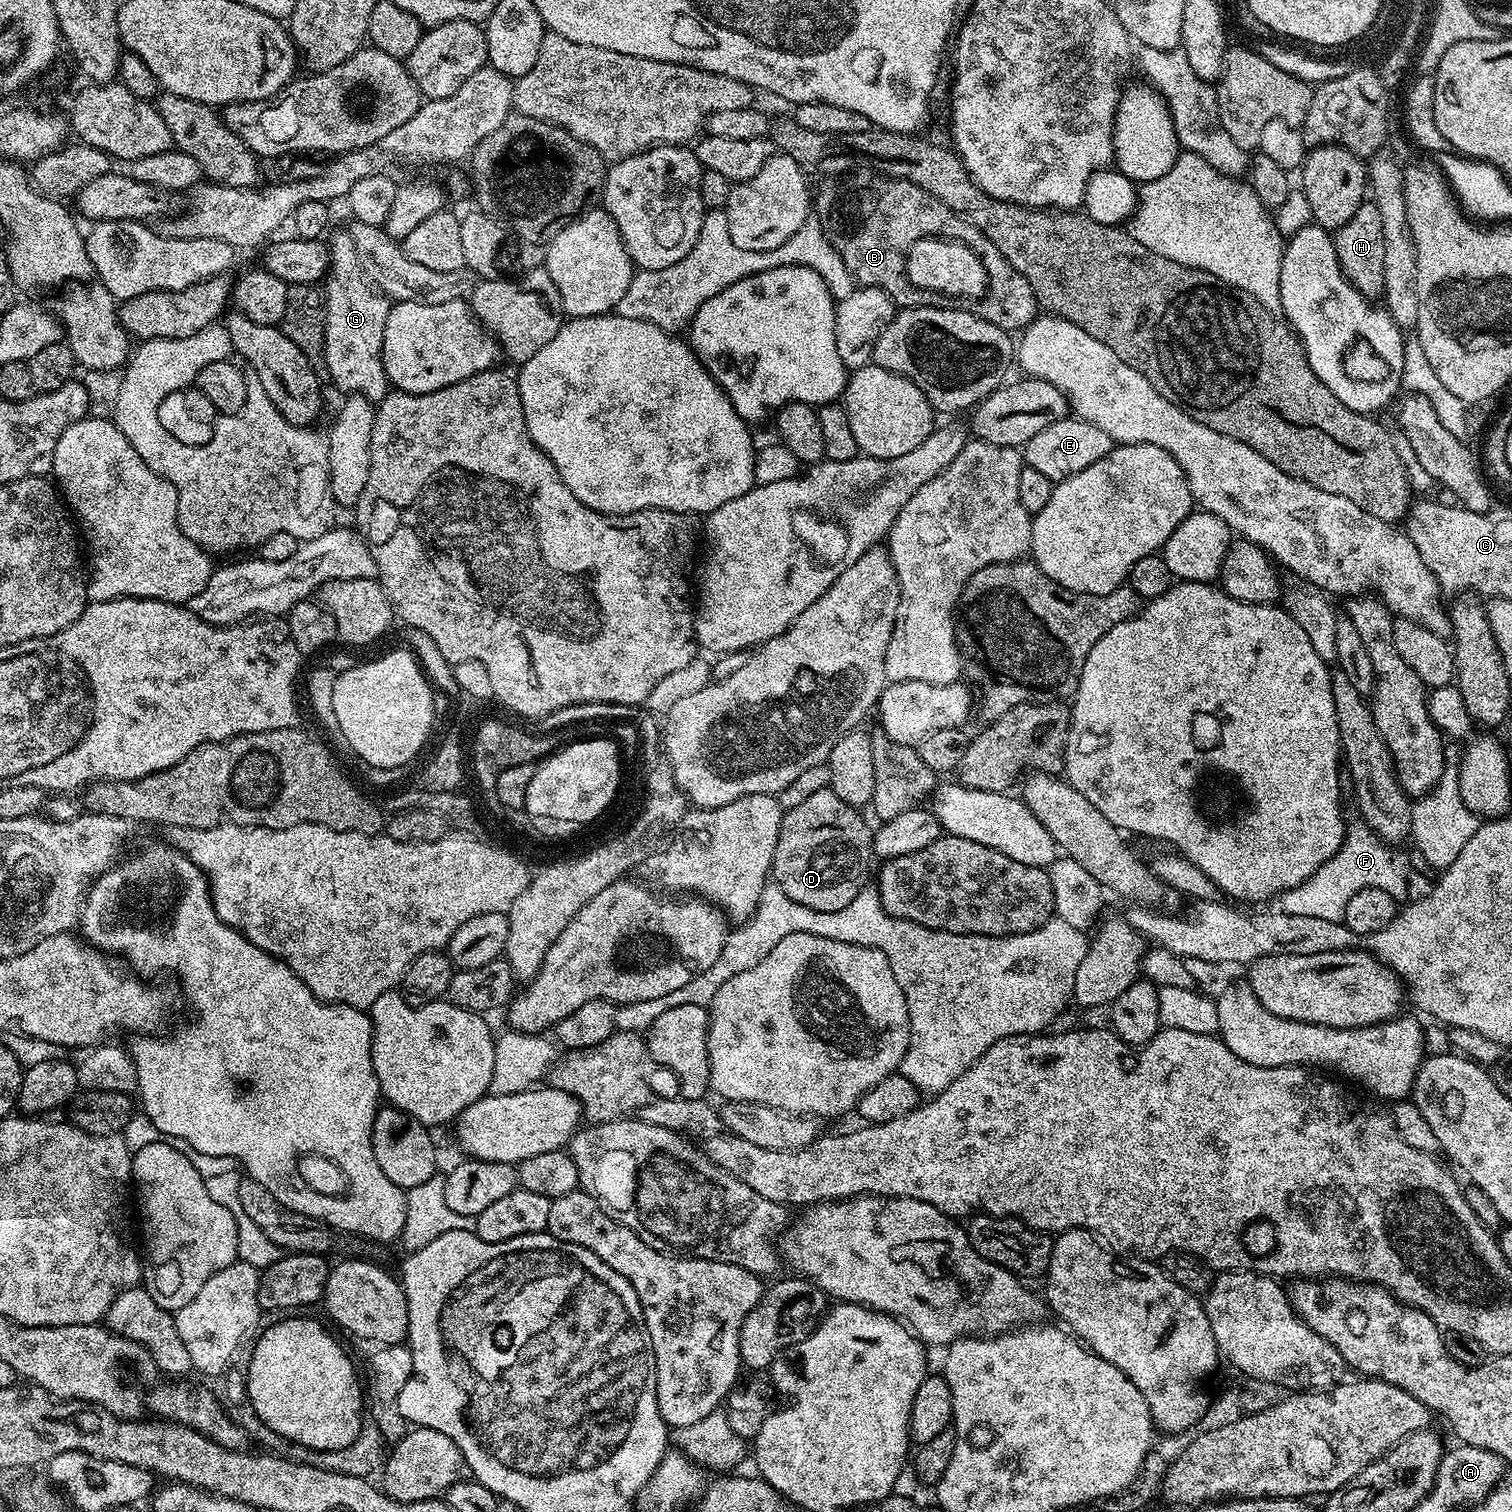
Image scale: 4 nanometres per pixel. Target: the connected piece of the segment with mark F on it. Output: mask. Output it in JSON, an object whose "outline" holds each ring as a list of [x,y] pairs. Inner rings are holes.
{"outline":[[[1363,822],[1349,823],[1342,846],[1326,863],[1318,866],[1304,882],[1279,897],[1279,907],[1286,914],[1302,914],[1309,918],[1327,918],[1329,922],[1341,922],[1346,914],[1350,898],[1358,890],[1373,888],[1386,890],[1397,902],[1409,899],[1408,887],[1412,884],[1412,868],[1408,856],[1399,847],[1386,843]]]}

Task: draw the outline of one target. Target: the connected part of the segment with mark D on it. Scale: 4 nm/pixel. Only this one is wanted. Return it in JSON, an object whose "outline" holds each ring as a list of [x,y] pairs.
{"outline":[[[829,787],[818,790],[818,794],[806,798],[806,802],[785,811],[770,876],[779,888],[786,890],[786,898],[790,898],[792,903],[810,906],[810,910],[819,912],[833,912],[842,910],[842,906],[850,906],[850,902],[858,898],[874,872],[874,832],[871,827],[868,829],[867,822],[860,815],[861,809],[842,802],[842,798],[838,798],[838,794],[834,794]]]}

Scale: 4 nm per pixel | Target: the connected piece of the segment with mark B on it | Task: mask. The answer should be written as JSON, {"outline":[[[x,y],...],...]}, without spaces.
{"outline":[[[868,170],[872,172],[852,172],[849,176],[840,176],[837,180],[828,180],[820,188],[820,193],[817,191],[814,196],[814,212],[818,217],[820,225],[824,228],[824,234],[831,240],[832,245],[836,248],[836,253],[842,258],[842,262],[850,270],[853,281],[857,285],[866,287],[878,287],[886,292],[888,298],[896,304],[897,309],[902,308],[939,308],[942,304],[942,296],[939,292],[931,292],[929,289],[919,288],[908,277],[908,262],[906,259],[906,253],[917,244],[920,239],[926,239],[928,237],[943,237],[946,240],[956,240],[963,244],[968,245],[973,251],[980,256],[982,266],[986,270],[986,278],[988,279],[988,286],[975,305],[974,311],[977,316],[980,316],[986,322],[994,322],[994,326],[1003,328],[1005,332],[1009,334],[1019,333],[1021,330],[1028,327],[1038,315],[1038,305],[1036,303],[1036,295],[1034,290],[1030,290],[1030,282],[1026,282],[1026,278],[1022,278],[1022,274],[1018,274],[1018,270],[1014,270],[1014,266],[1010,266],[1010,262],[1006,262],[1006,258],[1002,254],[1002,250],[998,250],[998,246],[994,246],[994,242],[990,242],[990,238],[986,238],[982,234],[982,230],[978,230],[974,226],[970,226],[970,222],[966,222],[958,214],[954,214],[954,210],[950,210],[950,206],[946,206],[946,202],[938,202],[938,198],[934,198],[934,194],[926,194],[926,190],[922,190],[922,186],[914,186],[914,182],[906,182],[905,180],[899,180],[893,176],[885,176],[883,172],[879,170]]]}

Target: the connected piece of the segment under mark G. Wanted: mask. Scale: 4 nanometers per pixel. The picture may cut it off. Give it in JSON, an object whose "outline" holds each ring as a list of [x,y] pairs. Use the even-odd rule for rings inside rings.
{"outline":[[[346,230],[332,236],[328,244],[328,275],[322,284],[326,306],[326,366],[327,379],[333,380],[344,394],[365,396],[378,402],[388,395],[390,385],[382,362],[382,334],[390,301],[372,287],[358,262],[354,238]]]}

